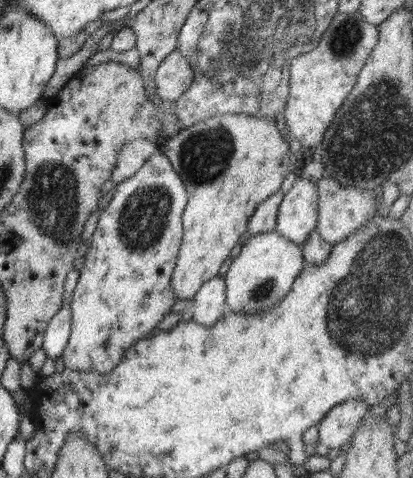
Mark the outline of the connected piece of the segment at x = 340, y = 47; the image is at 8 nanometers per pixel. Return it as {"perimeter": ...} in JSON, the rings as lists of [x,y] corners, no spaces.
{"perimeter":[[[338,12],[316,48],[305,54],[298,54],[290,61],[289,97],[284,114],[294,140],[298,139],[302,146],[310,148],[321,144],[326,128],[354,88],[356,76],[362,71],[378,41],[378,26],[366,22],[360,12],[352,15]]]}

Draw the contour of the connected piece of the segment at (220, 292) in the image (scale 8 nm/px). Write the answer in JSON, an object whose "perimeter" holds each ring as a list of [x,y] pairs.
{"perimeter":[[[216,276],[207,280],[191,300],[192,320],[204,326],[212,326],[230,312],[226,304],[225,280]]]}

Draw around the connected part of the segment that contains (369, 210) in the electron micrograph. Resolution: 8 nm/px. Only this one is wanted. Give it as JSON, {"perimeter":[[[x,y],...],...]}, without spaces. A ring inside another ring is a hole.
{"perimeter":[[[322,176],[317,183],[318,208],[315,231],[331,245],[348,238],[355,230],[361,229],[366,221],[378,215],[378,197],[366,189],[343,187],[335,178]]]}

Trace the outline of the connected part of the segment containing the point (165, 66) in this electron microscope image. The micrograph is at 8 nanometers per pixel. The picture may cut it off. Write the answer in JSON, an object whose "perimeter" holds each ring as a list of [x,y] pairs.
{"perimeter":[[[174,50],[155,72],[158,96],[175,103],[193,81],[193,71],[186,58]]]}

